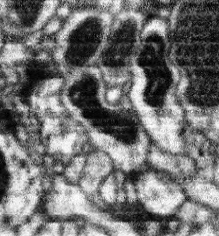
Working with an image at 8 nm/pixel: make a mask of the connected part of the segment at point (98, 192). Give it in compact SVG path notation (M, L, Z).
M103 149L88 152L89 160L79 184L92 198L102 198L103 183L116 171L114 158Z

